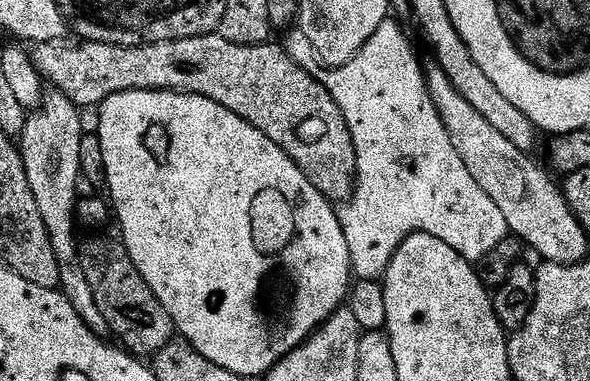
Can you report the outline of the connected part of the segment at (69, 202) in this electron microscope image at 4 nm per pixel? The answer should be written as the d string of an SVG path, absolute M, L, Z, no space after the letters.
M48 90L41 106L28 114L24 131L17 139L17 146L23 157L25 177L29 177L29 189L33 189L33 201L37 201L37 209L41 209L41 221L45 221L53 253L57 253L59 287L73 309L77 309L81 321L85 321L93 334L103 337L108 334L107 322L105 317L101 317L101 309L97 309L89 281L85 281L85 273L79 264L81 243L75 240L77 204L81 198L78 193L82 176L80 148L85 134L83 119L79 115L82 115L80 108L69 101L65 93Z

